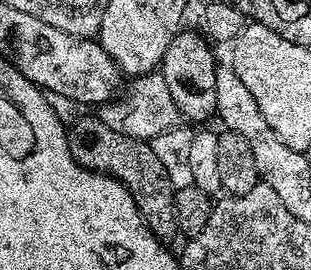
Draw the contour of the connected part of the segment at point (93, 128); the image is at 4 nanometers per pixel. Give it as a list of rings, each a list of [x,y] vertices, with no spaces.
[[[86,117],[69,126],[68,148],[76,163],[89,171],[101,171],[118,180],[134,197],[144,224],[155,233],[157,239],[169,241],[178,233],[174,192],[166,167],[154,153],[147,140],[126,137],[110,129],[98,117]]]

